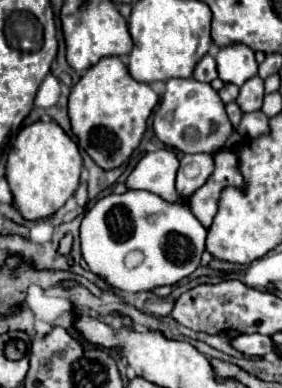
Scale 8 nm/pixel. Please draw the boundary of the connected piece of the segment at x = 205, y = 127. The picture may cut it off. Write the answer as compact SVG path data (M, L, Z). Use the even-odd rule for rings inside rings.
M194 78L166 82L166 94L158 106L158 112L154 112L152 128L164 146L176 148L184 154L218 152L224 148L226 138L232 134L232 124L226 116L218 92L210 84L198 82Z

